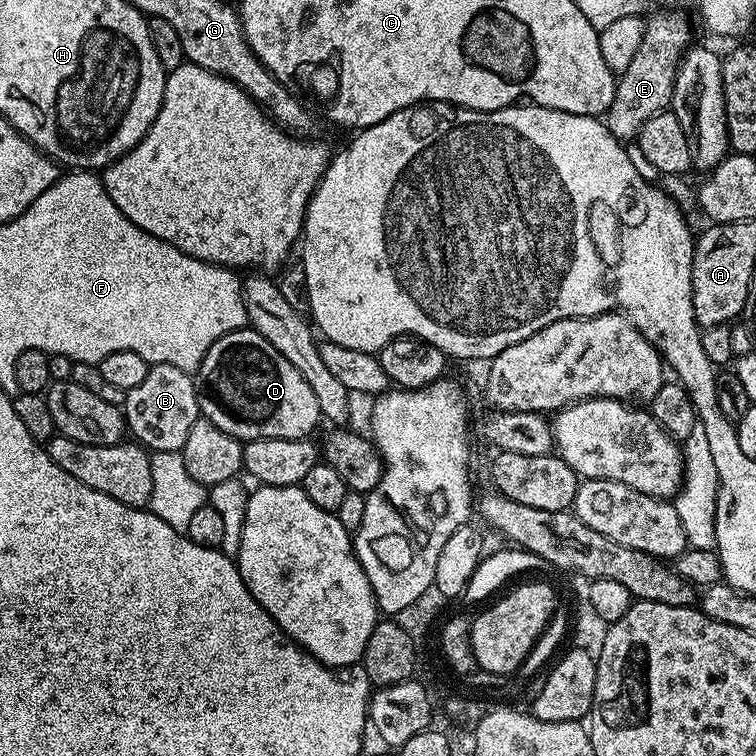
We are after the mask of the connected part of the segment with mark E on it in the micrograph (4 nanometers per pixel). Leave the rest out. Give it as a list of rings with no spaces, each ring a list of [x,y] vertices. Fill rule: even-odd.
[[[660,12],[651,21],[647,21],[642,34],[642,46],[634,54],[634,62],[619,73],[614,90],[614,102],[610,102],[608,111],[602,119],[604,125],[621,142],[635,141],[639,136],[645,120],[654,114],[665,111],[672,103],[672,91],[676,81],[676,72],[680,61],[684,59],[692,40],[692,28],[680,12]]]

